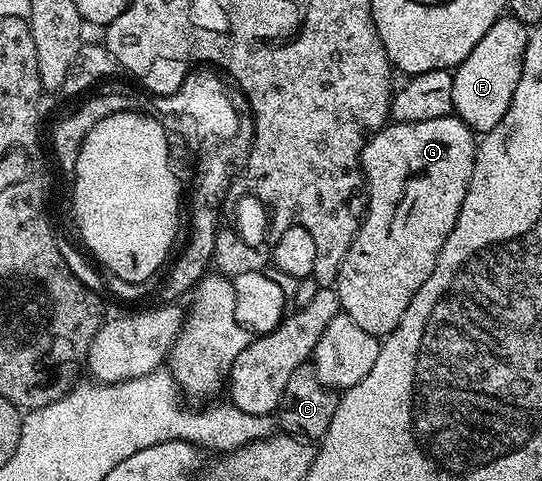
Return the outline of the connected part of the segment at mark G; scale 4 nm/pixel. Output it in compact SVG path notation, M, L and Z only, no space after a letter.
M454 114L442 116L441 118L429 118L429 122L409 122L408 124L391 122L367 139L367 145L365 145L363 152L359 156L365 181L366 196L363 223L360 224L353 242L341 262L339 273L333 285L333 291L339 299L342 315L353 318L353 322L357 322L357 326L361 326L361 330L369 330L369 334L386 338L401 322L401 314L405 314L405 310L409 310L409 302L413 302L413 294L417 294L417 290L421 290L421 282L425 282L425 278L429 278L429 274L433 274L433 266L445 246L447 235L453 230L453 226L457 222L461 202L465 202L465 194L469 190L469 182L473 178L476 147L476 133L472 132L471 127L464 120L459 119Z

